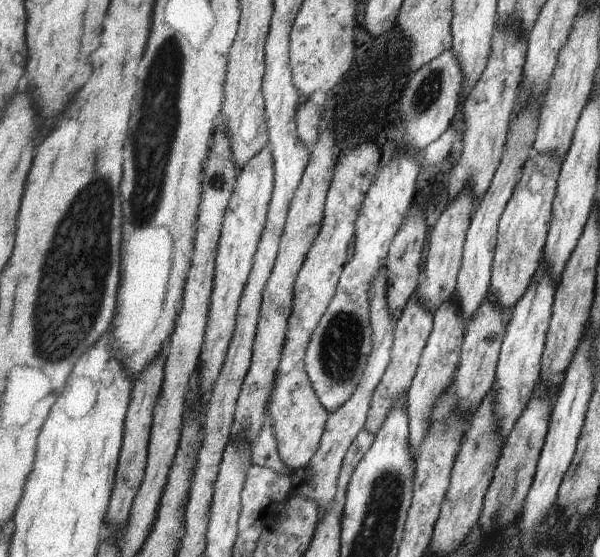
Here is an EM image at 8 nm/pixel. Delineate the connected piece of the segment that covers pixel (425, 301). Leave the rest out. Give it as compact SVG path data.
M469 190L461 192L451 204L446 205L428 238L428 251L426 251L426 261L424 261L424 270L422 271L423 278L418 284L415 296L417 302L433 316L441 303L453 295L455 279L461 264L463 241L473 213L472 204Z

